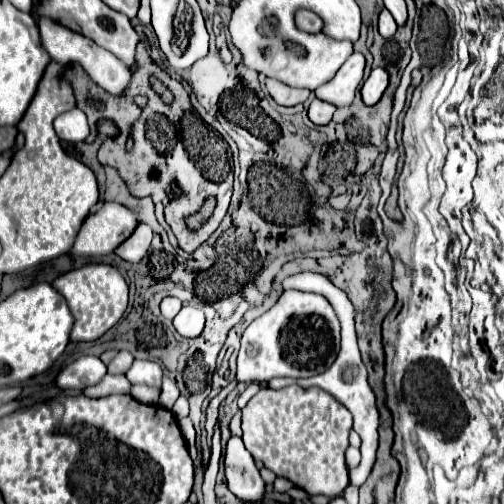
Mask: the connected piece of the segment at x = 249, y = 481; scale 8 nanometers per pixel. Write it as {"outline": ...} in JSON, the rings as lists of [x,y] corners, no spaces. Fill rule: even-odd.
{"outline":[[[231,437],[225,449],[225,475],[229,489],[243,501],[257,503],[263,497],[265,483],[255,467],[251,453],[245,449],[241,437]]]}

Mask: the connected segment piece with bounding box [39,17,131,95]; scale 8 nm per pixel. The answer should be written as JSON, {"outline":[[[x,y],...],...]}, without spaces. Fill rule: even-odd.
{"outline":[[[47,17],[39,19],[39,31],[41,31],[43,47],[47,49],[47,53],[51,55],[51,59],[55,59],[57,63],[79,63],[89,73],[89,77],[99,87],[103,87],[105,91],[109,91],[111,95],[121,95],[127,89],[127,85],[131,81],[131,69],[125,67],[113,53],[105,51],[103,47],[95,45],[91,39],[87,39],[87,37],[83,37],[79,33],[69,31],[67,27],[61,27],[57,21],[51,21]]]}

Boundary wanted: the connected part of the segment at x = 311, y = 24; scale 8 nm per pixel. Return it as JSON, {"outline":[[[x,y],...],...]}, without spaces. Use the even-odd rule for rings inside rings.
{"outline":[[[301,9],[295,14],[296,26],[308,33],[318,33],[322,31],[322,19],[312,11]]]}

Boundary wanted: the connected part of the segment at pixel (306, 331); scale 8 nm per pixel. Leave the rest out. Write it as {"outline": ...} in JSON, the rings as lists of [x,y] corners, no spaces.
{"outline":[[[285,291],[265,315],[245,329],[240,347],[237,383],[267,385],[273,377],[313,377],[325,371],[337,357],[339,321],[325,297],[315,293]]]}

